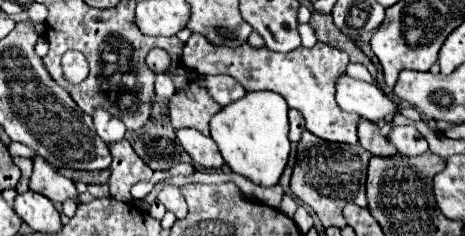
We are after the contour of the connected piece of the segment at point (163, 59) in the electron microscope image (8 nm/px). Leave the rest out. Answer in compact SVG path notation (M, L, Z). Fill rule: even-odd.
M154 48L152 52L148 52L148 56L146 56L146 64L156 72L156 74L162 74L162 72L166 72L166 68L170 66L170 56L162 50L162 48Z

